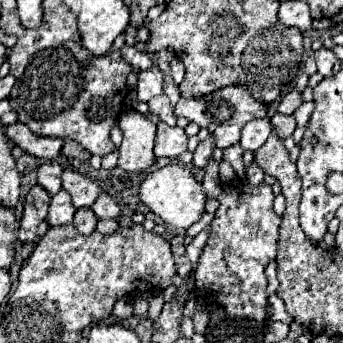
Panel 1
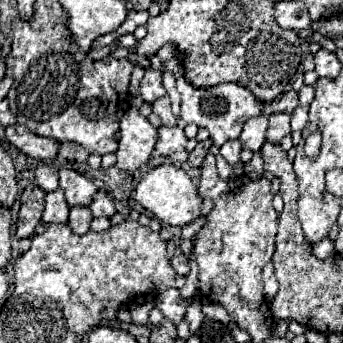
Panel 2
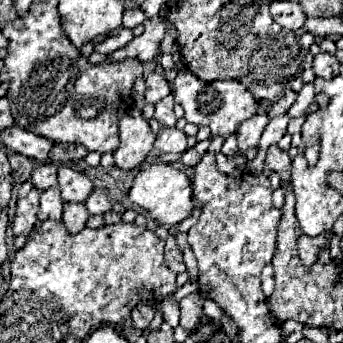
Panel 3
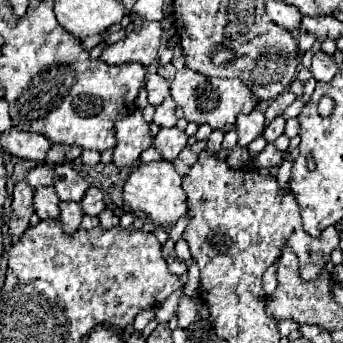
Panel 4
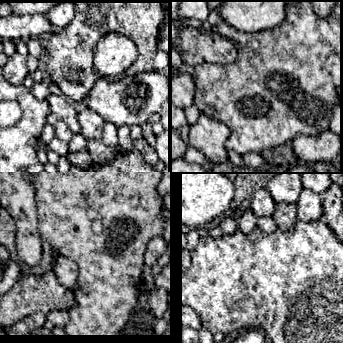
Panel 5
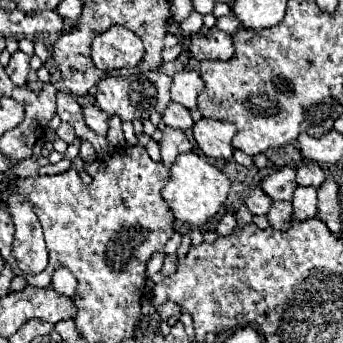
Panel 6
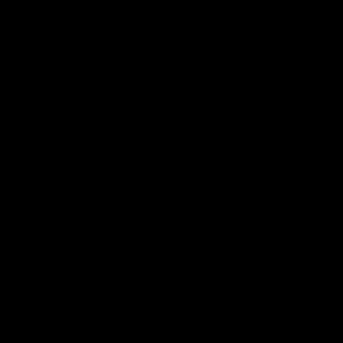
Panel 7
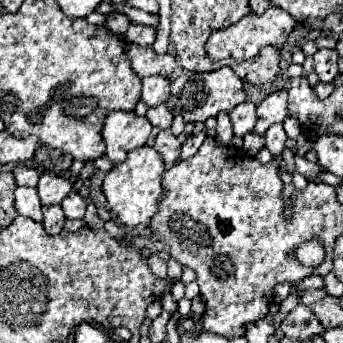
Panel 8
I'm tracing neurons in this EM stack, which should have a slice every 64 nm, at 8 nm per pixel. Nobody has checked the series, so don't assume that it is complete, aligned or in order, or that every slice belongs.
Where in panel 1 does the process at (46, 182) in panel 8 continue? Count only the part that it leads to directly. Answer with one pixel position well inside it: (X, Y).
(83, 192)

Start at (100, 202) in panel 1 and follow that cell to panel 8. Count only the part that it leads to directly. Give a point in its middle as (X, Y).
(74, 206)

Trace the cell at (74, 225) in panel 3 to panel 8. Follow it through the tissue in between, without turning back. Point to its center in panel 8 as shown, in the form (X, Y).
(54, 217)

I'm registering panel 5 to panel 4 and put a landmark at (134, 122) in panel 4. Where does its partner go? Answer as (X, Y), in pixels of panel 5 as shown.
(204, 123)

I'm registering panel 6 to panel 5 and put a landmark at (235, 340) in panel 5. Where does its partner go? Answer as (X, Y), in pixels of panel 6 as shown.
(225, 338)

